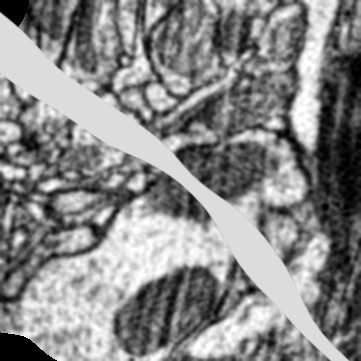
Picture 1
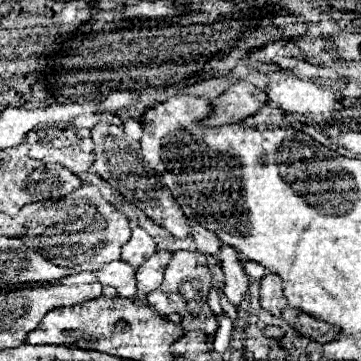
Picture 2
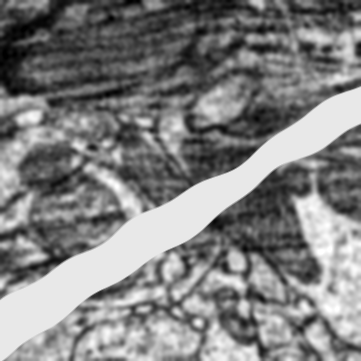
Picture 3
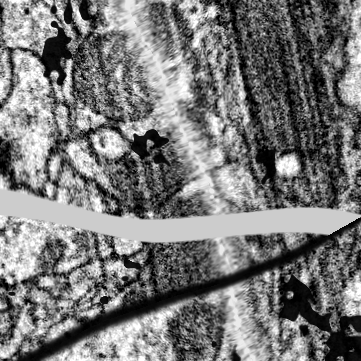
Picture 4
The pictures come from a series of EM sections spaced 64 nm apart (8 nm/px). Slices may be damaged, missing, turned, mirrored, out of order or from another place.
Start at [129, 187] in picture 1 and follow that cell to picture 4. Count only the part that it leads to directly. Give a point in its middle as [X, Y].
[123, 246]

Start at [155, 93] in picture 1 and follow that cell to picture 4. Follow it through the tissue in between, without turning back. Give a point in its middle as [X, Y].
[110, 143]

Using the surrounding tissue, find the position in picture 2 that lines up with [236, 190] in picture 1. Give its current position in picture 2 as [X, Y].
[207, 148]

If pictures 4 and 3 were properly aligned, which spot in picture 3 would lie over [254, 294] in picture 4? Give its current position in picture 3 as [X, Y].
[315, 92]

